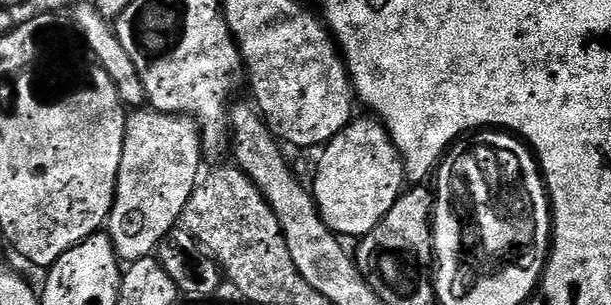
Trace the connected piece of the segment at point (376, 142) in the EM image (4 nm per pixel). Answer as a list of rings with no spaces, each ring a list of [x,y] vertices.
[[[356,117],[335,139],[322,147],[320,154],[323,155],[320,156],[319,167],[315,170],[313,197],[319,208],[319,215],[334,234],[344,239],[359,240],[372,232],[401,197],[407,182],[406,166],[395,142],[391,139],[391,134],[378,119],[366,117]]]

